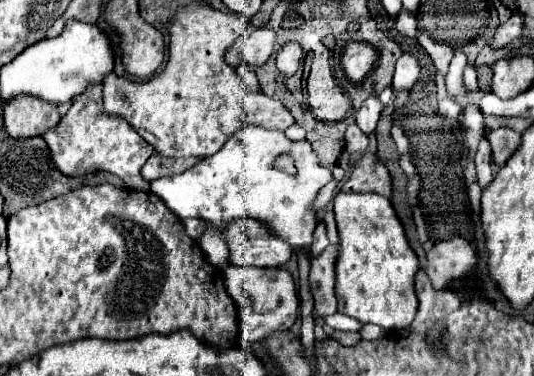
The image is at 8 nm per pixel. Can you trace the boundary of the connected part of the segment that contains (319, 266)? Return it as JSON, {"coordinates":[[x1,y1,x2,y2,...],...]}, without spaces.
{"coordinates":[[329,245,317,259,311,259,311,273,309,273,309,287,315,299,315,315,327,317,337,311,335,299,335,259,337,259,337,245]]}

